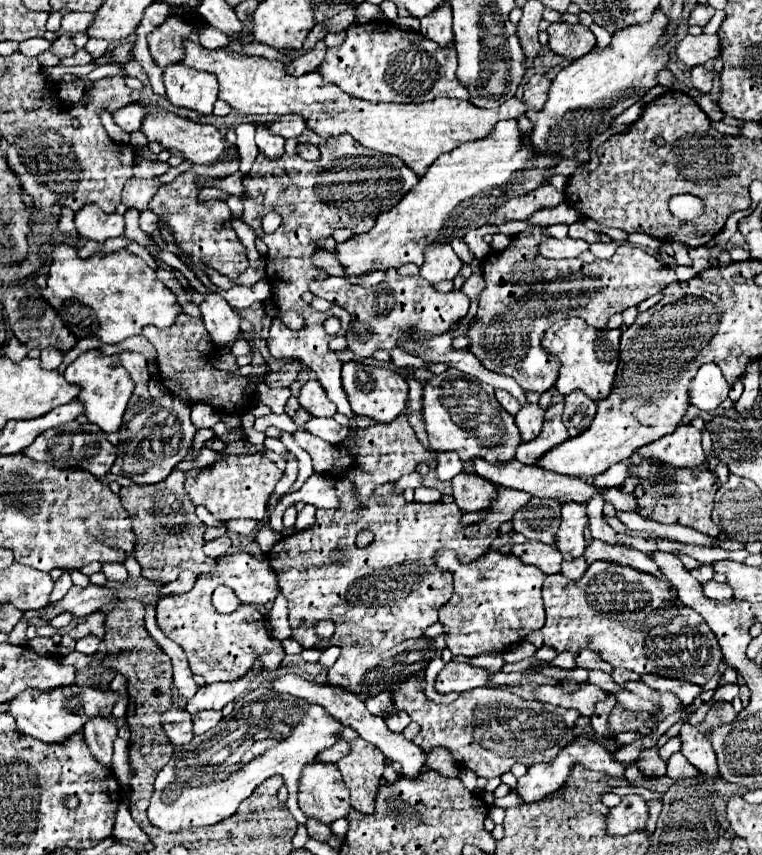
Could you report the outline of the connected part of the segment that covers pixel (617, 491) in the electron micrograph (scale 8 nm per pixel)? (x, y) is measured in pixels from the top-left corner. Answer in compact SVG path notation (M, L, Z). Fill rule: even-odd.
M609 488L609 490L603 492L603 496L605 496L607 502L611 502L621 512L637 512L635 510L635 506L637 506L635 496L633 494L623 494L621 488Z

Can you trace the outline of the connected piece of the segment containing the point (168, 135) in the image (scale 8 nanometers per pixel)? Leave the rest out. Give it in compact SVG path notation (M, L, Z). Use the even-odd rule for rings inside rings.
M151 108L147 118L143 120L141 132L147 134L149 142L151 140L159 140L163 148L167 150L179 150L181 154L185 154L185 160L193 162L193 164L215 164L219 160L223 160L225 156L237 156L237 146L231 146L229 142L225 142L219 134L219 130L213 124L199 124L199 122L191 122L187 118L175 116L165 112L163 108Z

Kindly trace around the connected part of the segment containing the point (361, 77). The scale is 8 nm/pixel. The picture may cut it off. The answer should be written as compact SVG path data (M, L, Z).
M369 22L369 24L351 24L347 28L347 38L337 50L327 50L325 60L319 64L317 72L323 80L337 84L345 92L355 98L369 100L373 104L379 102L429 102L439 96L445 98L469 98L469 90L463 88L457 80L457 54L455 48L441 48L433 44L433 40L425 40L419 32L401 32L393 22Z

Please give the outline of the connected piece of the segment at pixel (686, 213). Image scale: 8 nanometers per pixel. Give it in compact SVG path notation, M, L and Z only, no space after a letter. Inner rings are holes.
M677 194L670 199L669 209L681 220L693 220L703 212L703 202L691 194Z

